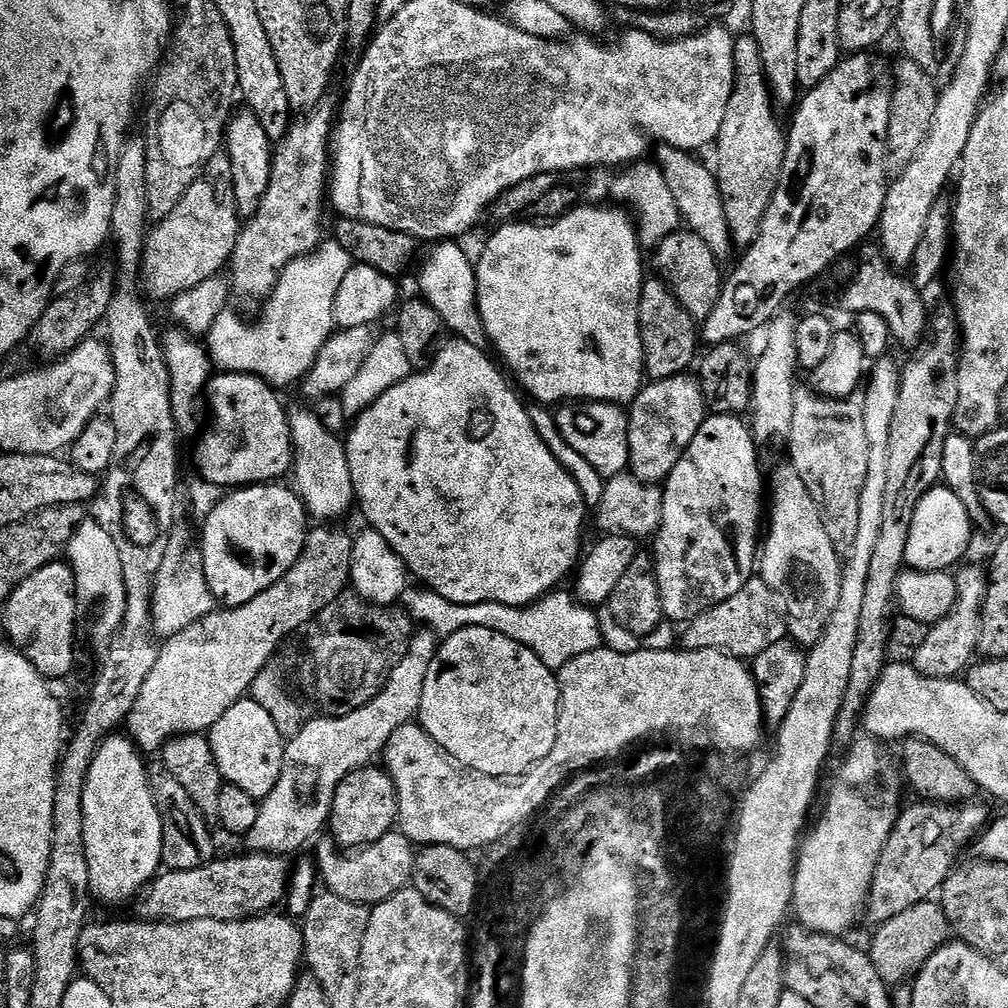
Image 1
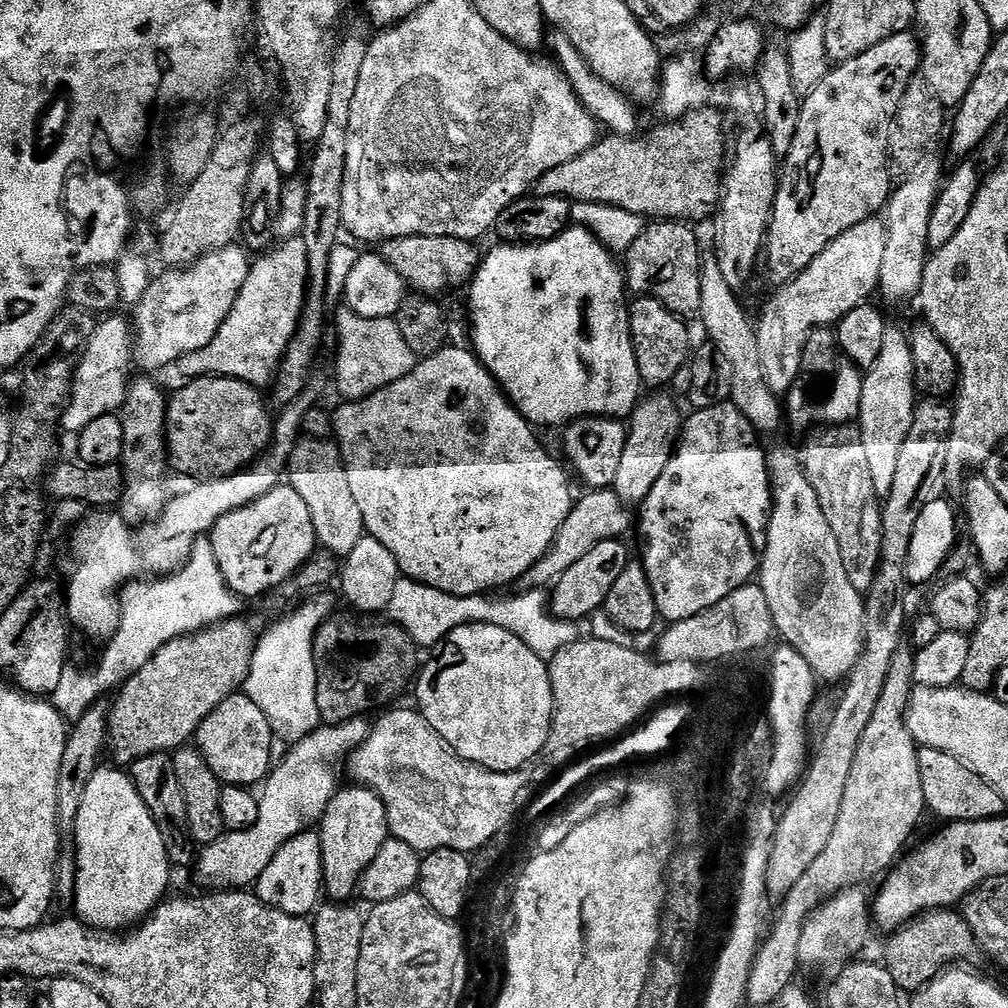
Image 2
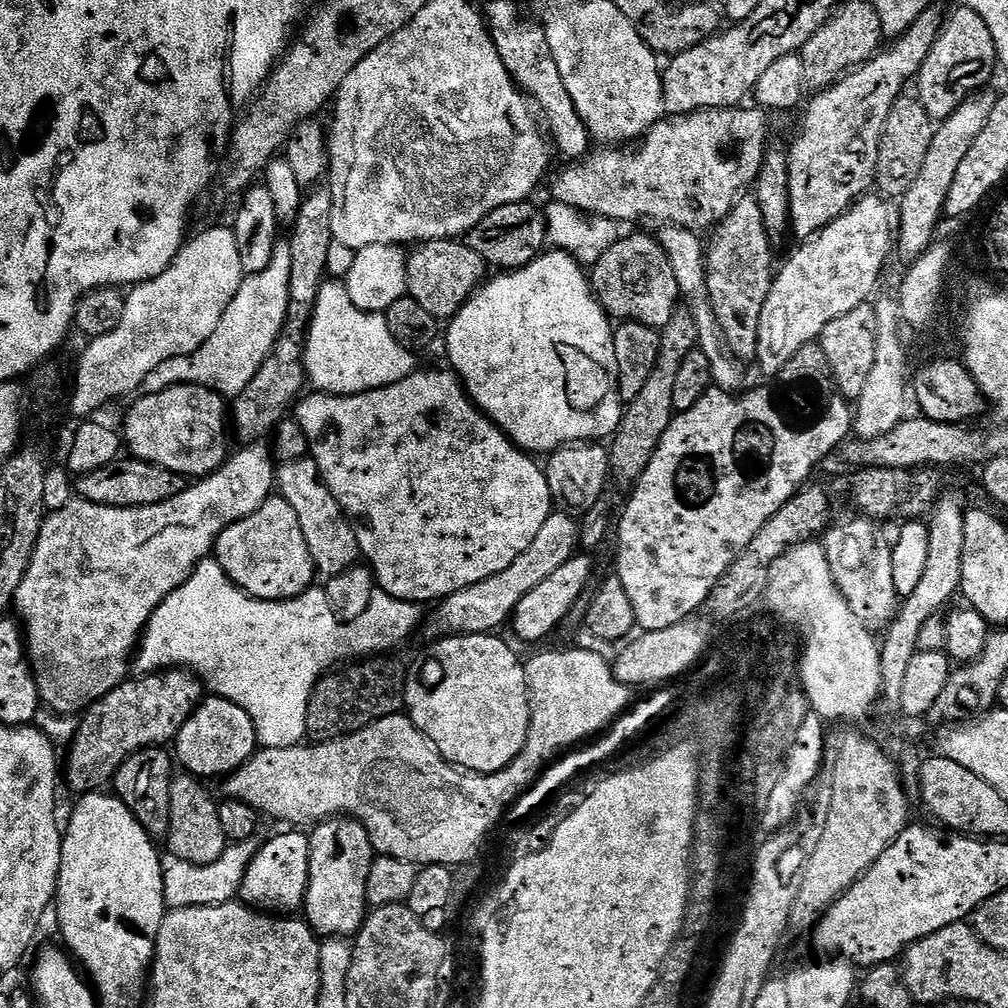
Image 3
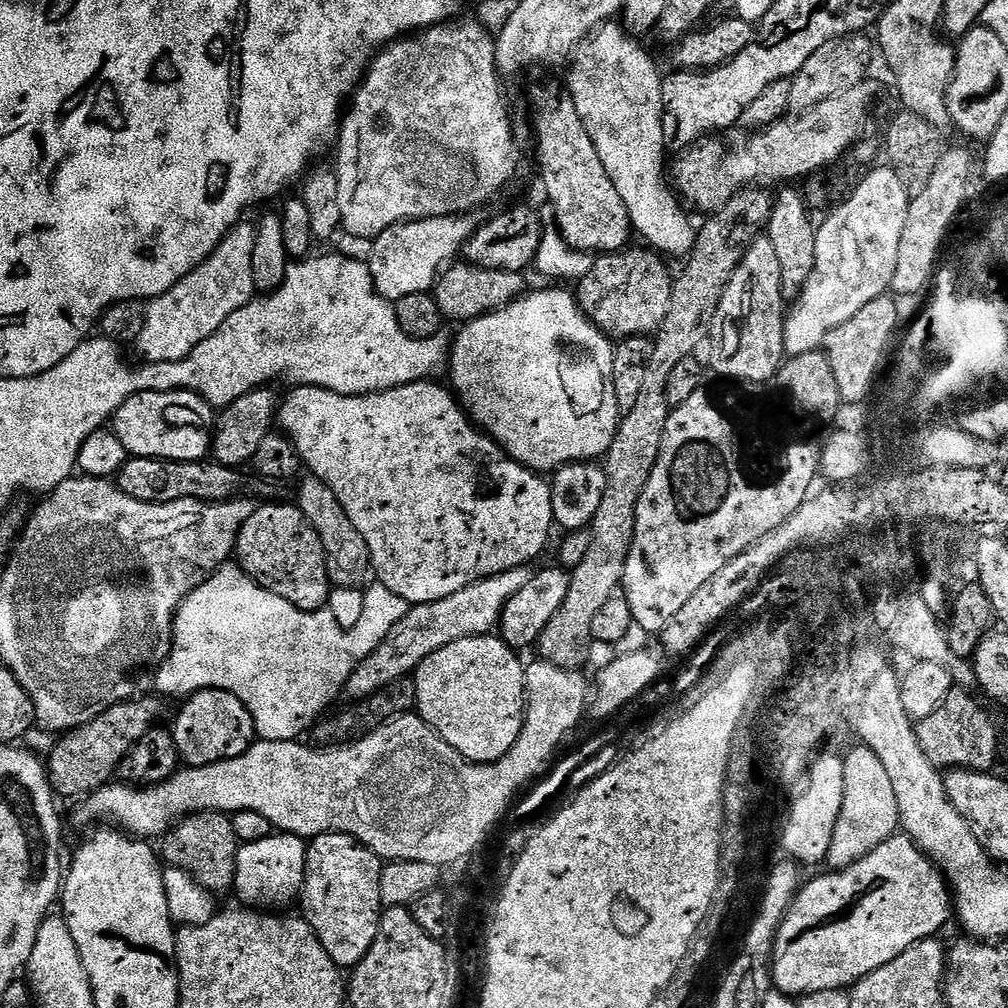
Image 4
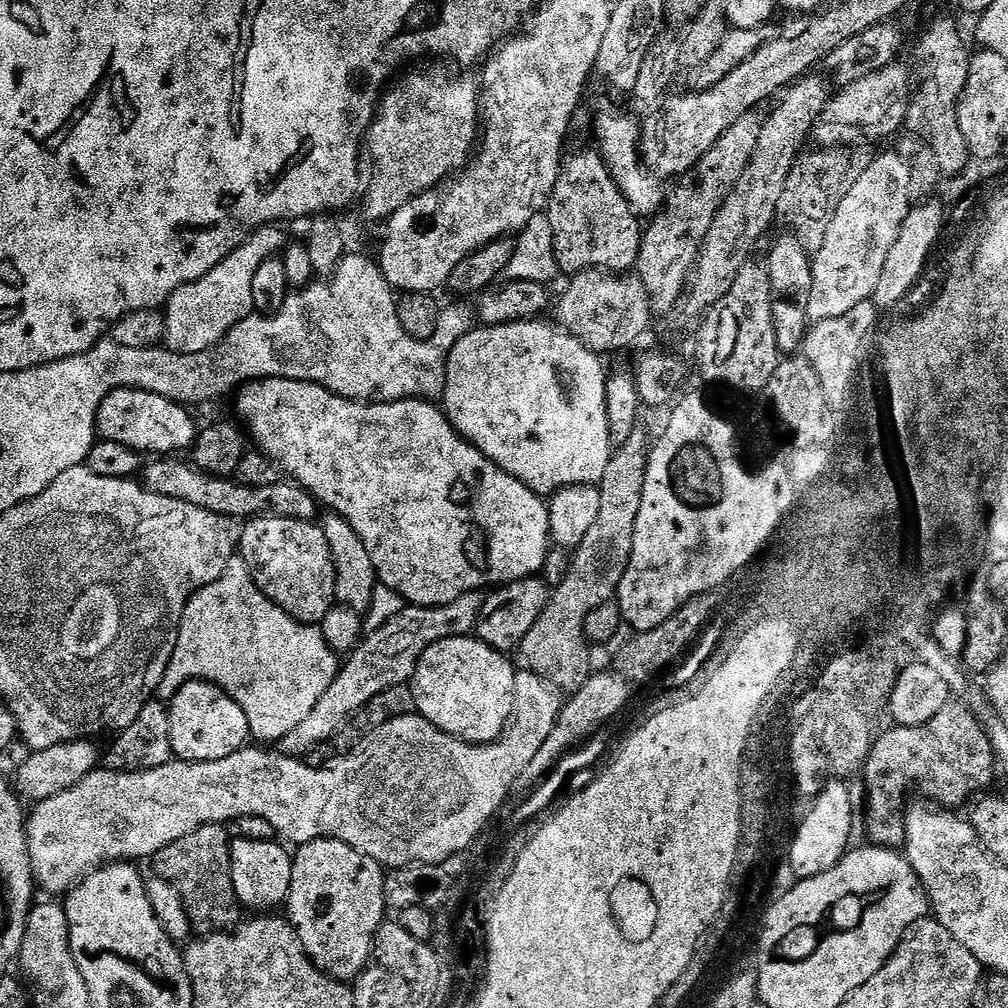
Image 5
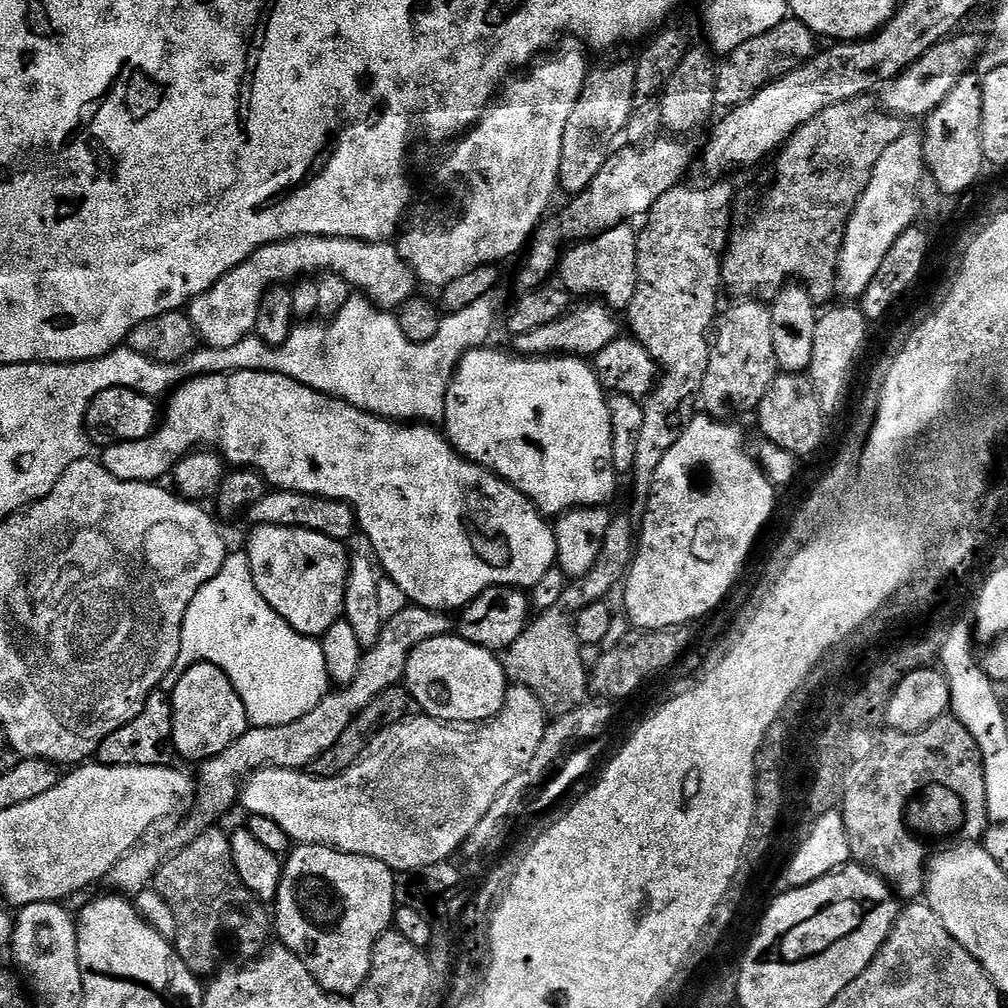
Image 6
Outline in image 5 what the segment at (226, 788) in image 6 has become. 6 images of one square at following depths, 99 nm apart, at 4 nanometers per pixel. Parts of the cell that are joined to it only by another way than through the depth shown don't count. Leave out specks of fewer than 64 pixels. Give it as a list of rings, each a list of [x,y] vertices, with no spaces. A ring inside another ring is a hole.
[[[477,590],[462,594],[462,598],[458,598],[453,604],[439,604],[437,608],[405,606],[398,615],[390,618],[388,624],[369,631],[345,659],[348,661],[339,665],[330,690],[326,690],[326,694],[318,698],[318,706],[314,706],[312,713],[294,730],[290,730],[290,734],[279,740],[278,751],[284,756],[304,758],[307,757],[307,752],[314,751],[319,744],[334,739],[343,730],[344,723],[359,708],[366,707],[371,700],[379,701],[383,692],[397,688],[399,684],[408,684],[422,654],[427,648],[434,646],[434,642],[448,640],[451,636],[472,636],[484,598],[485,593]]]

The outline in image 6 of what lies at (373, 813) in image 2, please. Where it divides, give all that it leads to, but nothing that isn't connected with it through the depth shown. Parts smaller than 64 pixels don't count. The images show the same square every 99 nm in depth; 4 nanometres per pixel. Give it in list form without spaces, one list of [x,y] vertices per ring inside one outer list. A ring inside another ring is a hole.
[[[325,844],[293,847],[283,861],[278,894],[274,901],[274,932],[280,935],[279,943],[302,958],[306,970],[310,970],[316,981],[333,996],[355,997],[370,974],[376,939],[393,927],[398,907],[396,878],[397,873],[374,858],[340,852]]]

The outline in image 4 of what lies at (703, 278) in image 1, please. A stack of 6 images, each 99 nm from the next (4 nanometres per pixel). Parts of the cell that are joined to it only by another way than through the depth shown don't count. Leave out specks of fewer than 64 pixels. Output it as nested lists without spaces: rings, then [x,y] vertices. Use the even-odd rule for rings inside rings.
[[[629,247],[623,252],[609,252],[596,256],[594,270],[586,274],[586,278],[578,281],[578,299],[584,315],[609,338],[617,341],[627,340],[629,336],[648,336],[660,331],[662,322],[666,322],[666,314],[672,301],[673,273],[668,273],[664,265],[665,257],[649,250],[647,247]]]

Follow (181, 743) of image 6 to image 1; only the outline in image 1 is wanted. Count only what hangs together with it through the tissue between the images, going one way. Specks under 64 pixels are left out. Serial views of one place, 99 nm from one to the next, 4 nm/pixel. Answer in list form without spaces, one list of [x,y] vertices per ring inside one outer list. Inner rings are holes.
[[[251,698],[239,700],[218,722],[214,722],[211,732],[207,733],[214,758],[225,784],[246,790],[250,798],[263,802],[278,786],[278,774],[282,774],[284,745],[286,738],[278,730],[270,710]]]

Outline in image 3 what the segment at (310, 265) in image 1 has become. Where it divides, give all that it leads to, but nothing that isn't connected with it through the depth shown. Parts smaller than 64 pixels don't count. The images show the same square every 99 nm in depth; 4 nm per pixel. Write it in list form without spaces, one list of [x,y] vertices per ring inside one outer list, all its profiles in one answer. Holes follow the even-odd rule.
[[[284,242],[277,243],[276,253],[270,266],[266,266],[266,270],[261,272],[245,275],[238,294],[234,294],[230,306],[226,306],[226,314],[215,334],[197,352],[175,361],[175,379],[186,384],[214,386],[216,391],[225,398],[235,398],[244,392],[246,386],[250,386],[250,382],[254,382],[258,370],[262,370],[262,362],[266,362],[268,355],[274,351],[276,343],[280,340],[280,333],[284,331],[288,323],[288,304],[291,300],[291,282],[293,280],[292,270],[291,247]]]

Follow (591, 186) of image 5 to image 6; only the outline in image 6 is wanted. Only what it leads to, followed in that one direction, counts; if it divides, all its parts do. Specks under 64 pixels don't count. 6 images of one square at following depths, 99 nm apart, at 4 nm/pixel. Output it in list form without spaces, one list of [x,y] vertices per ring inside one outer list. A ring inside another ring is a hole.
[[[625,222],[619,224],[617,228],[601,232],[598,236],[573,243],[563,253],[558,265],[558,277],[560,276],[559,283],[565,292],[576,298],[599,298],[613,310],[627,309],[636,293],[636,271],[638,270],[638,262],[636,261],[638,232],[635,227],[632,229],[630,225],[631,223]]]

